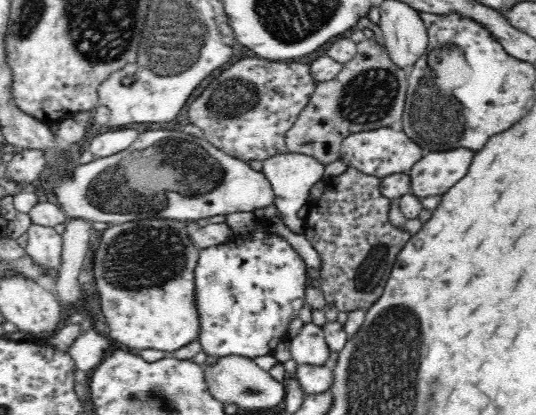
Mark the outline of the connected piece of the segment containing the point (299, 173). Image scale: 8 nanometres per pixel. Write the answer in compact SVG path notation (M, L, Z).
M292 152L270 157L263 162L265 176L274 190L274 203L277 211L282 213L281 219L292 232L302 234L303 230L306 229L306 224L304 219L298 218L297 213L304 205L309 205L307 201L309 191L318 181L323 179L327 165L312 155Z

